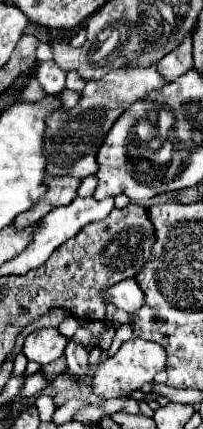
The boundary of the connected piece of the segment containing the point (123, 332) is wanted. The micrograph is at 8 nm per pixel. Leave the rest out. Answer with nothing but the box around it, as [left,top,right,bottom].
[107,324,134,357]

